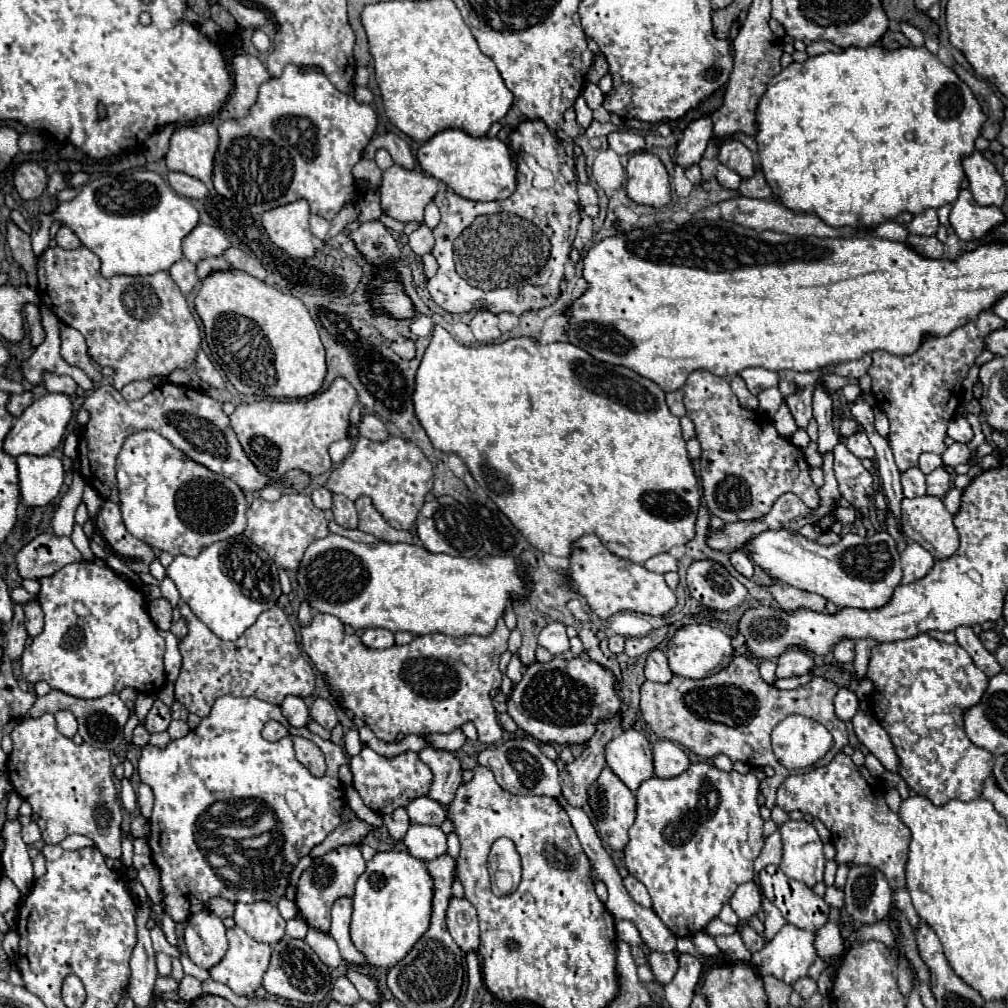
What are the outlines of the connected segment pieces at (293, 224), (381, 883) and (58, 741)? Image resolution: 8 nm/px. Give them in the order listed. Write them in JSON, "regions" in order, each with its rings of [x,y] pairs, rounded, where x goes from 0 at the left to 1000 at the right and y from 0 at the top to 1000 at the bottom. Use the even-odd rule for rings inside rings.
{"regions":[[[[295,198],[279,206],[271,206],[259,216],[267,238],[289,256],[311,256],[313,244],[307,230],[307,202]]],[[[374,845],[368,855],[364,855],[364,863],[352,877],[348,933],[358,944],[362,944],[368,958],[390,960],[424,925],[430,879],[432,875],[422,853],[416,853],[406,845]]],[[[43,708],[41,712],[25,712],[21,714],[13,726],[13,744],[7,754],[7,770],[13,778],[13,784],[31,798],[33,808],[47,815],[43,825],[45,837],[59,837],[70,827],[82,827],[90,831],[102,849],[120,851],[120,800],[116,796],[116,784],[112,778],[112,764],[108,754],[108,744],[98,744],[88,738],[74,738],[70,732],[63,730],[57,720],[53,708]]]]}

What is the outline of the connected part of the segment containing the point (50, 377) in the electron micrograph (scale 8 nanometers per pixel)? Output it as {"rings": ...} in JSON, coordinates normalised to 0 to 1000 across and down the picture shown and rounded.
{"rings":[[[51,369],[43,371],[41,381],[47,385],[47,389],[63,389],[63,391],[68,391],[68,393],[72,393],[74,387],[76,387],[76,381],[72,379],[70,373],[57,373],[57,371],[51,371]]]}

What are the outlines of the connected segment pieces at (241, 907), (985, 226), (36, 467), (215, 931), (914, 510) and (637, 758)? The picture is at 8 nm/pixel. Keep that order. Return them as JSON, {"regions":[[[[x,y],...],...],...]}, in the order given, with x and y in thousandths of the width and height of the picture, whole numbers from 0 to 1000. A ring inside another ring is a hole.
{"regions":[[[[269,895],[233,897],[231,913],[255,935],[275,937],[283,929],[283,913]]],[[[953,188],[951,196],[945,200],[941,222],[945,224],[947,232],[957,238],[975,238],[987,224],[995,222],[997,214],[991,206],[973,206],[961,188]]],[[[17,452],[19,476],[21,476],[21,500],[23,502],[47,502],[61,486],[64,466],[57,452]]],[[[207,903],[191,907],[184,921],[186,948],[199,960],[209,962],[225,944],[223,919],[217,909]]],[[[914,492],[914,494],[898,494],[894,498],[895,527],[904,537],[913,540],[926,550],[928,556],[943,554],[951,544],[951,530],[945,522],[945,510],[939,508],[938,500],[928,492]]],[[[620,724],[616,730],[608,732],[602,738],[600,752],[604,762],[626,786],[632,786],[636,776],[650,770],[646,738],[632,724]]]]}

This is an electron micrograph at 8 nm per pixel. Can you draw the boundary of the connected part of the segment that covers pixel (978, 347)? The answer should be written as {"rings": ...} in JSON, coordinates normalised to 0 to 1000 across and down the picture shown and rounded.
{"rings":[[[975,308],[967,321],[965,331],[941,331],[941,333],[916,333],[912,347],[904,353],[886,353],[878,347],[868,347],[862,373],[866,375],[864,389],[870,397],[870,403],[880,411],[884,421],[882,442],[888,452],[888,460],[894,468],[910,462],[910,456],[916,448],[938,448],[939,423],[947,413],[953,381],[957,371],[977,345],[977,335],[993,325],[999,325],[999,319],[987,313],[983,308]]]}

